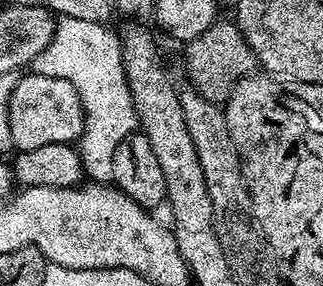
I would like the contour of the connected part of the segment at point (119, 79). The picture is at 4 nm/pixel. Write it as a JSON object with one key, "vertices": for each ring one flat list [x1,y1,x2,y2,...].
{"vertices":[[59,17,55,22,53,39,49,39,49,45,30,64,36,73,73,83,83,108,83,130,77,142,77,150,84,174,95,183,111,181,113,151,117,151,119,144,136,132,139,124,129,83,125,79,119,35,114,28,107,28,111,27,99,21]]}

